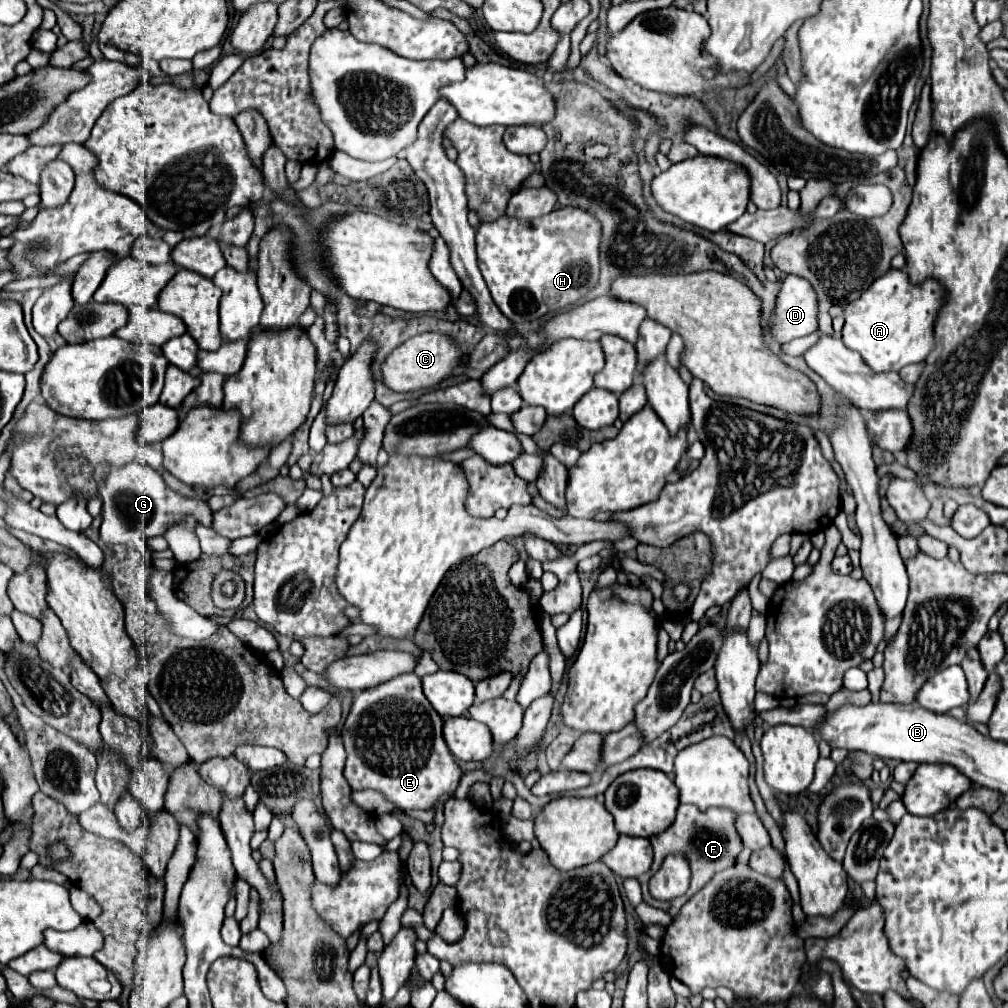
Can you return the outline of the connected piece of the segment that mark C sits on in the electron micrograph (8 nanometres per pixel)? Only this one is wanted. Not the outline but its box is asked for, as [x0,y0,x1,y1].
[381,334,461,392]

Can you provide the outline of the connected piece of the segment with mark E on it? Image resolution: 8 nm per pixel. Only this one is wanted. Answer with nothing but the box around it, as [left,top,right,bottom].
[341,674,463,828]

